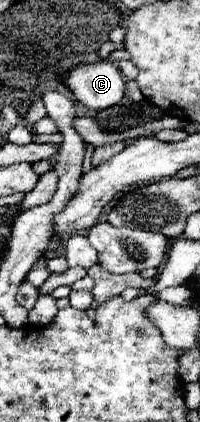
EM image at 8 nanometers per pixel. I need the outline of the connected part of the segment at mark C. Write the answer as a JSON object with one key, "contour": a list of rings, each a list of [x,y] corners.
{"contour":[[[108,60],[78,66],[66,72],[62,80],[74,92],[76,100],[92,110],[110,108],[118,104],[126,94],[122,72]]]}

